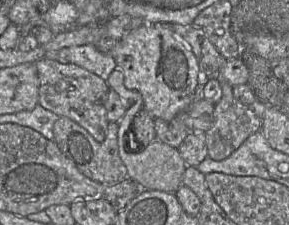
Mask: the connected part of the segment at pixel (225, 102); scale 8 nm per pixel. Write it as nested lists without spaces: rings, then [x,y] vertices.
[[[221,81],[222,96],[215,104],[212,113],[212,125],[206,131],[206,146],[208,157],[221,161],[230,156],[250,135],[261,130],[264,103],[256,101],[252,104],[242,104],[233,96],[233,86]]]

